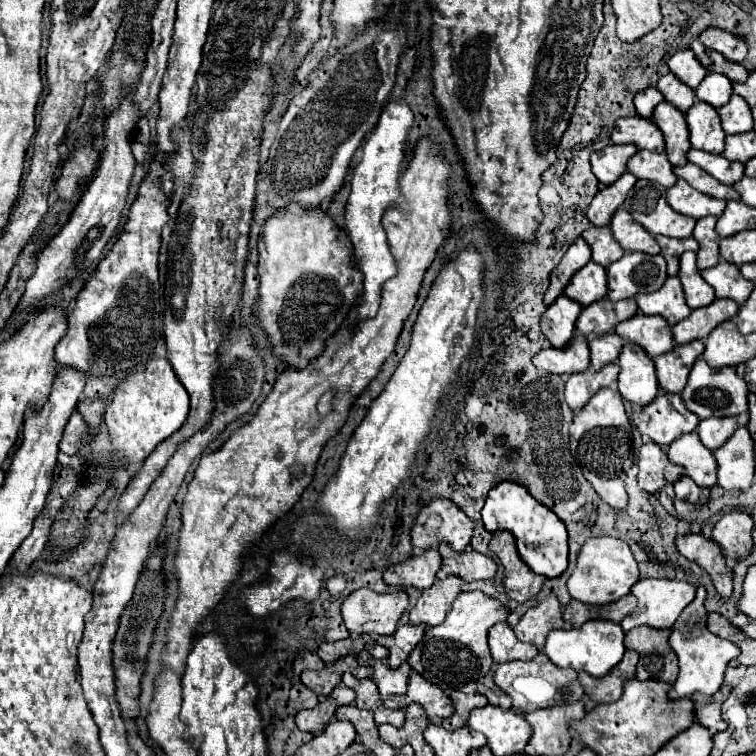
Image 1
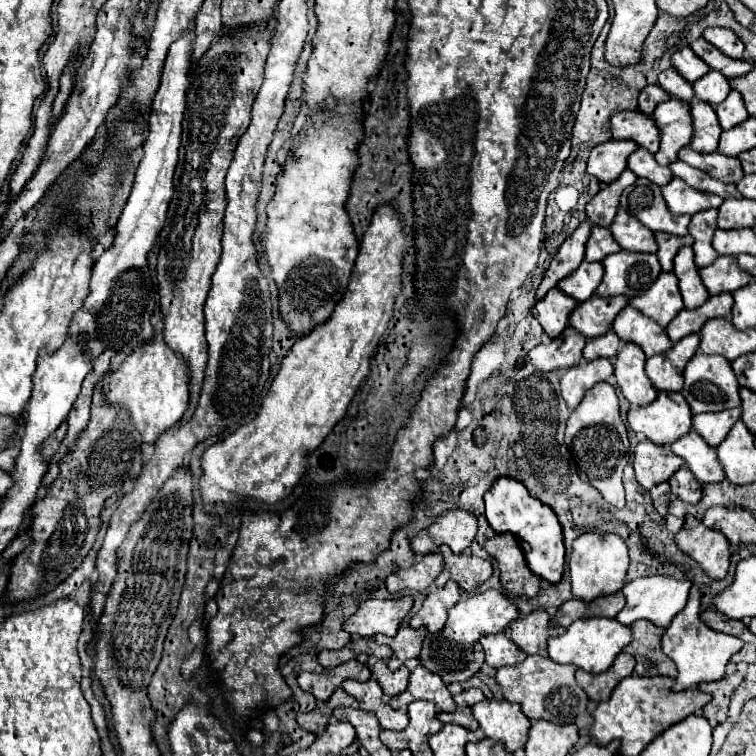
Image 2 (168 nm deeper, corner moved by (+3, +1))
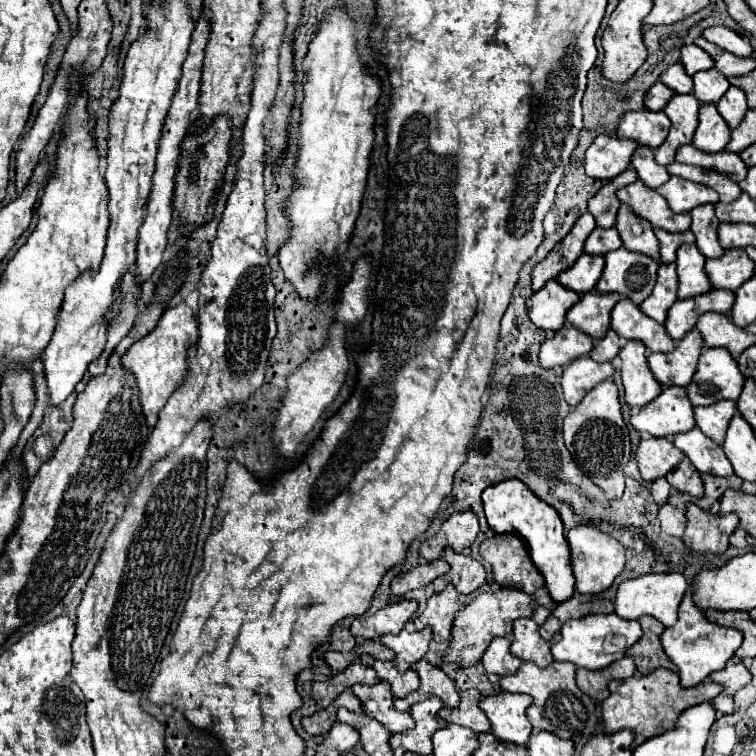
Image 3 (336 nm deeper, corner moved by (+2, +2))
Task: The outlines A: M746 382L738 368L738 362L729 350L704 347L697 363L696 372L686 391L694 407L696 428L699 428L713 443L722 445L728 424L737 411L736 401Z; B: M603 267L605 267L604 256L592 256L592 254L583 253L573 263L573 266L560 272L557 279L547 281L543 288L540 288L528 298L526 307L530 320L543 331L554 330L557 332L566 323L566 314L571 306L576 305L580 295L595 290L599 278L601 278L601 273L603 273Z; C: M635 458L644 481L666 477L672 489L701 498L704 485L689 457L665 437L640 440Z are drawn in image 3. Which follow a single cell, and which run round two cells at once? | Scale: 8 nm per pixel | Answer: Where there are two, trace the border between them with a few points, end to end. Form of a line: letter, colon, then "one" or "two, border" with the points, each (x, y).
A: two, border (735, 401), (732, 399), (719, 399), (707, 405), (696, 405), (694, 407)
B: two, border (555, 280), (568, 287), (580, 294)
C: two, border (686, 457), (671, 469), (666, 476)

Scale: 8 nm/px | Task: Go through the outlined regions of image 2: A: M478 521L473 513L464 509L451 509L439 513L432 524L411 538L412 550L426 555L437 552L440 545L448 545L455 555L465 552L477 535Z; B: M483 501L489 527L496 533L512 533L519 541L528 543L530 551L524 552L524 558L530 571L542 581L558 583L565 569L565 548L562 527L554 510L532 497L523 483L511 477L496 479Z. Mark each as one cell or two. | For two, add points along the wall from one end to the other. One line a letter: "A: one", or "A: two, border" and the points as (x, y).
A: one
B: one

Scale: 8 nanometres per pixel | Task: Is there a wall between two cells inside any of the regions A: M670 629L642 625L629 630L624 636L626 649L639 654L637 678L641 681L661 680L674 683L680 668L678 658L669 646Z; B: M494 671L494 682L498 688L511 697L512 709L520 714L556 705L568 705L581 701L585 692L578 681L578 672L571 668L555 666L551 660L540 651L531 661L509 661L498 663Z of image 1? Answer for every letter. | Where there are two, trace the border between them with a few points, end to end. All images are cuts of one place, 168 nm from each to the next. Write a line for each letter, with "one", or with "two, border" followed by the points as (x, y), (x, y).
A: one
B: one

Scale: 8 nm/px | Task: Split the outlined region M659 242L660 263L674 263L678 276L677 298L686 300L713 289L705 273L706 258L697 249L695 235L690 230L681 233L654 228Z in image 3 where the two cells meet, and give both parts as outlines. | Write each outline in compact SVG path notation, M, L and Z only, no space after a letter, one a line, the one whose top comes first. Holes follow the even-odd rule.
M654 228L655 236L659 242L660 263L674 263L677 249L684 244L695 242L695 235L690 230L681 233L667 232L661 228Z
M684 244L677 249L676 272L678 276L677 298L686 300L713 289L711 279L705 273L706 258L696 244Z

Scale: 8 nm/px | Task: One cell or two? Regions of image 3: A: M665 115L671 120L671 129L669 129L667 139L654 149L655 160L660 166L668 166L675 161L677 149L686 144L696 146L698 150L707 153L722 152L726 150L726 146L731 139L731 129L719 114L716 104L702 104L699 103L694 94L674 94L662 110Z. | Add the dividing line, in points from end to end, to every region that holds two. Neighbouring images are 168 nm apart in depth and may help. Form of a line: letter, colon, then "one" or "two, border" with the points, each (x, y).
A: two, border (700, 103), (697, 111), (696, 127), (692, 134), (692, 143)

